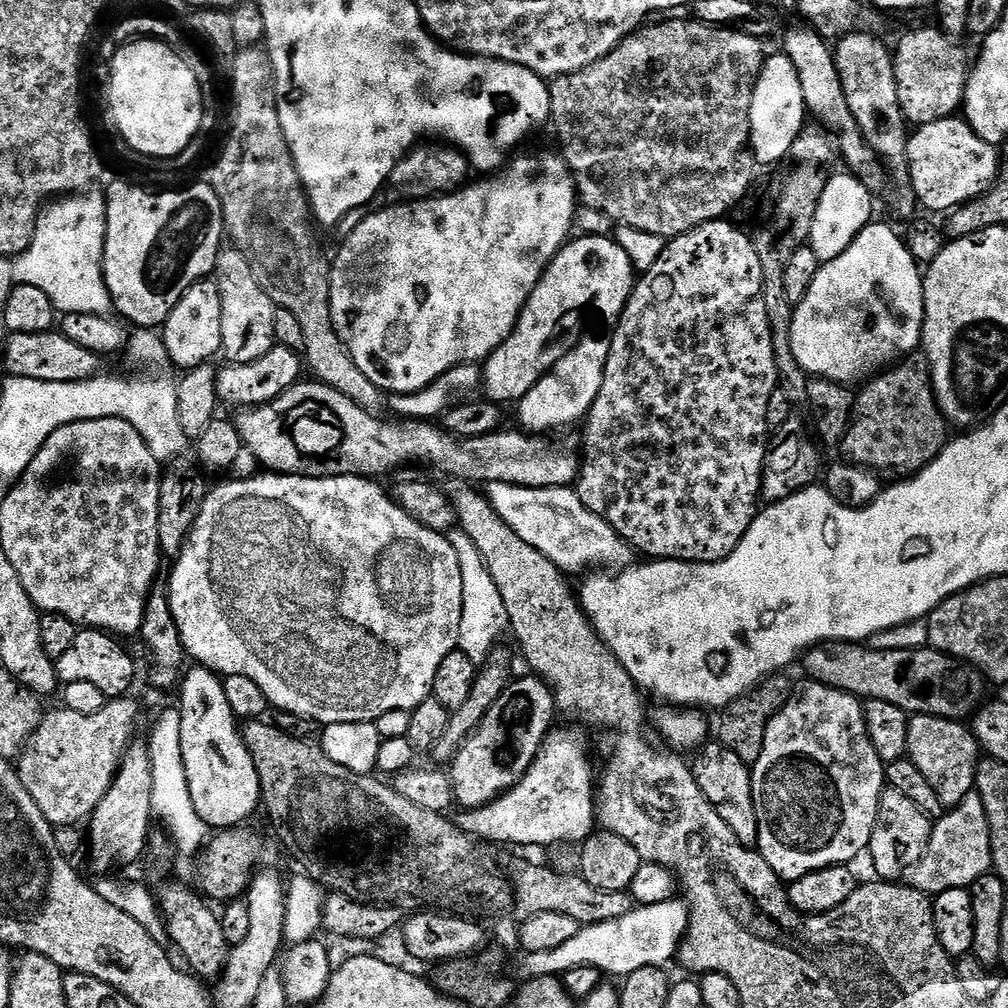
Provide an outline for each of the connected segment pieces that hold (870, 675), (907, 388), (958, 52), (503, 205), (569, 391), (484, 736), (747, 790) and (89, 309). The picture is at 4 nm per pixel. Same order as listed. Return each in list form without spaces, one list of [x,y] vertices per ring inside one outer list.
[[[860,642],[821,644],[803,657],[813,681],[865,700],[890,702],[903,712],[967,721],[985,703],[985,677],[971,664],[927,646],[906,650],[874,650]]]
[[[908,358],[903,362],[897,363],[895,366],[889,367],[887,370],[881,371],[879,375],[875,378],[869,379],[867,383],[863,385],[864,388],[854,400],[854,419],[848,426],[848,433],[844,435],[842,441],[842,447],[844,447],[844,452],[849,461],[853,464],[862,464],[866,468],[872,469],[877,476],[881,478],[887,478],[887,476],[893,476],[891,479],[893,481],[899,482],[905,478],[911,478],[916,475],[916,473],[922,471],[929,462],[938,455],[941,450],[944,449],[945,444],[948,443],[950,439],[950,425],[947,420],[944,419],[943,412],[940,411],[940,403],[936,400],[936,390],[932,385],[932,370],[929,367],[927,359],[919,358],[920,360],[912,360],[916,358]]]
[[[936,26],[910,32],[894,48],[894,59],[899,102],[909,125],[947,120],[961,111],[968,89],[970,56],[968,60],[967,50],[949,33]]]
[[[532,152],[529,156],[519,156],[517,155],[515,158],[509,159],[508,163],[499,172],[489,175],[487,178],[480,178],[477,184],[472,182],[457,191],[449,192],[446,196],[432,196],[428,200],[408,200],[407,202],[400,202],[404,204],[394,205],[393,208],[384,208],[381,212],[372,212],[345,238],[344,245],[341,246],[336,260],[334,256],[330,264],[332,270],[332,321],[336,327],[336,333],[342,338],[342,342],[348,348],[348,353],[354,358],[358,370],[362,370],[362,374],[366,374],[366,378],[369,379],[373,389],[385,388],[386,393],[398,395],[410,395],[422,391],[424,388],[430,387],[440,377],[448,374],[452,368],[457,368],[463,364],[479,365],[481,362],[487,361],[488,357],[498,350],[500,344],[510,338],[513,330],[516,328],[516,324],[520,321],[521,314],[524,313],[528,300],[532,297],[532,291],[536,289],[545,272],[552,265],[552,260],[560,253],[561,248],[569,243],[570,237],[573,235],[573,233],[571,234],[572,219],[576,216],[576,204],[578,205],[577,180],[572,173],[569,161],[563,155],[555,156],[552,152]]]
[[[581,339],[572,351],[568,352],[552,371],[547,372],[540,381],[518,402],[520,408],[519,427],[529,434],[552,434],[555,428],[568,428],[585,419],[594,406],[602,390],[611,343],[604,340]]]
[[[527,675],[509,683],[450,761],[455,803],[461,809],[484,808],[510,791],[528,773],[554,727],[552,719],[558,716],[556,695],[547,680]]]
[[[708,742],[699,749],[696,764],[691,765],[702,794],[718,810],[722,822],[734,830],[740,844],[747,848],[756,848],[760,843],[758,836],[758,814],[754,806],[754,790],[752,789],[752,769],[745,760],[725,744]]]
[[[69,194],[43,209],[36,221],[36,232],[32,245],[21,256],[15,257],[16,283],[38,286],[52,300],[60,314],[98,314],[111,313],[114,305],[112,295],[104,281],[104,243],[108,234],[108,201],[103,195]]]

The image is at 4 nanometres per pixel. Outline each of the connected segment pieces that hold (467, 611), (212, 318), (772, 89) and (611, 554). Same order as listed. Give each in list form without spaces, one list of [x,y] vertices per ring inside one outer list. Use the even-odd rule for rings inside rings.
[[[461,528],[447,533],[448,541],[458,554],[460,577],[463,582],[463,618],[459,623],[459,649],[477,664],[483,663],[492,653],[500,636],[511,625],[505,602],[497,583],[485,566],[477,546]]]
[[[205,278],[192,287],[178,302],[175,310],[168,315],[168,320],[162,325],[162,337],[168,360],[176,363],[180,370],[191,370],[209,363],[211,356],[220,356],[224,347],[222,334],[222,314],[224,313],[224,298],[219,283],[215,279]]]
[[[769,55],[764,61],[764,68],[756,80],[756,89],[750,102],[750,130],[752,155],[756,157],[757,165],[772,164],[775,160],[787,157],[797,140],[800,139],[804,128],[804,94],[802,82],[794,62],[788,56]]]
[[[506,482],[489,484],[486,488],[492,509],[526,542],[534,546],[550,562],[559,566],[565,574],[589,570],[619,570],[633,563],[634,549],[594,510],[582,502],[582,498],[571,487],[566,488],[527,488]]]

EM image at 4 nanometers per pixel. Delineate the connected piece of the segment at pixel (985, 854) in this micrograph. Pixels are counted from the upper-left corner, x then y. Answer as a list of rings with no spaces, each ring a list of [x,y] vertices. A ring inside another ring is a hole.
[[[973,790],[966,799],[954,809],[945,811],[944,815],[935,821],[932,837],[924,856],[906,874],[906,880],[911,887],[920,892],[935,894],[954,890],[955,888],[970,889],[976,879],[982,878],[992,868],[992,843],[990,842],[990,826],[986,818],[984,803],[980,793]]]

